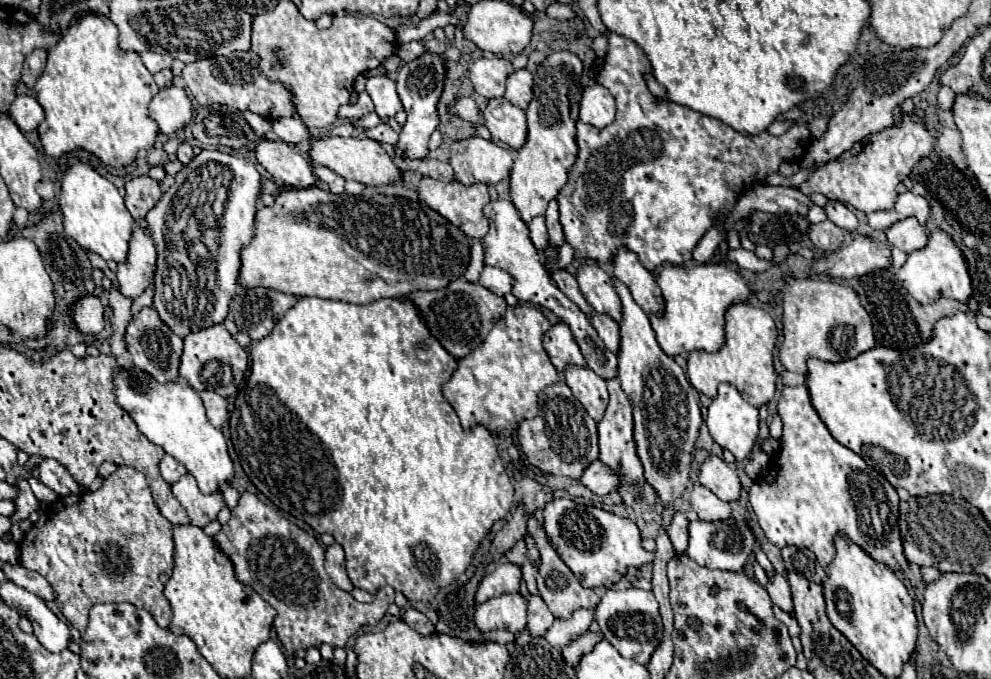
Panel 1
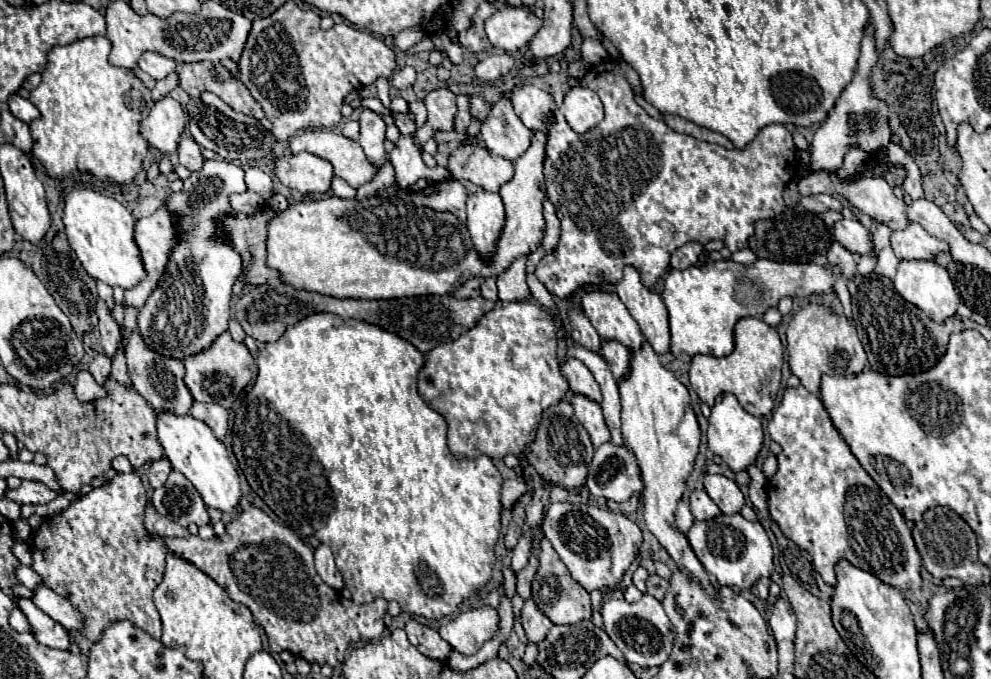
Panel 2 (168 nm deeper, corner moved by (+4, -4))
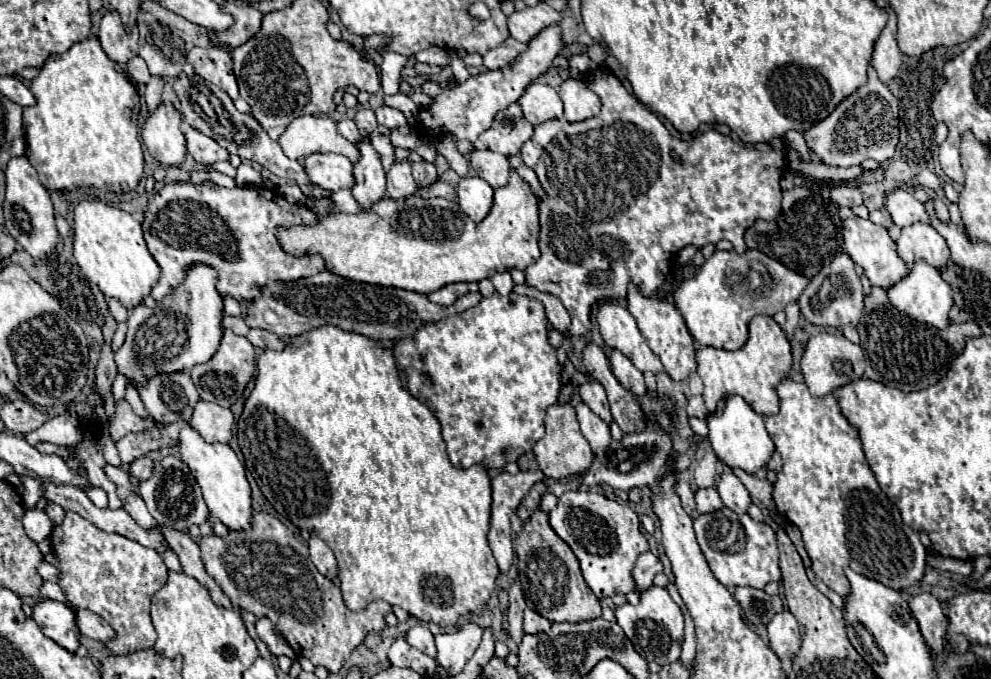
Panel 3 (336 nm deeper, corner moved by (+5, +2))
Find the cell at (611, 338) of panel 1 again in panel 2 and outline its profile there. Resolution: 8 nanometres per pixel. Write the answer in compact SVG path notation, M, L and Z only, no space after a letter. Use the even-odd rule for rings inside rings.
M604 339L602 341L602 349L600 349L600 355L606 359L612 375L616 379L622 379L628 371L628 359L630 359L630 351L618 343L618 341L612 341L612 339Z

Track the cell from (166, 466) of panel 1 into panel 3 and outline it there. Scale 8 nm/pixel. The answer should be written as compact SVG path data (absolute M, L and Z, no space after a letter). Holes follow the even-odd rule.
M139 457L127 465L127 473L137 477L139 481L149 479L151 471L153 471L153 459L151 457Z

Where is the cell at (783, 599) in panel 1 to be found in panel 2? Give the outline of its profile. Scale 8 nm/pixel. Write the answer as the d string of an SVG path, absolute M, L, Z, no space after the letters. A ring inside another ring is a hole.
M784 597L776 599L774 611L772 611L772 617L770 617L768 625L770 625L776 641L782 641L782 639L790 639L792 641L794 639L796 615L794 615L788 599L784 599Z

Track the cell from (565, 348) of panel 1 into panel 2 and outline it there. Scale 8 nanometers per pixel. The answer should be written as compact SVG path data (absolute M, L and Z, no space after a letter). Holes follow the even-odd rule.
M566 357L560 363L560 371L566 377L566 381L574 393L580 393L580 395L586 395L594 401L600 401L600 387L594 381L588 367L584 367L584 363L580 363L580 359Z

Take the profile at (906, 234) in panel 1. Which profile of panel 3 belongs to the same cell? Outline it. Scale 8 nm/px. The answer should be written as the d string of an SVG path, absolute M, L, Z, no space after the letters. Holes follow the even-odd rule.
M927 223L903 227L897 239L897 253L909 267L921 259L939 271L943 271L951 259L945 239Z

